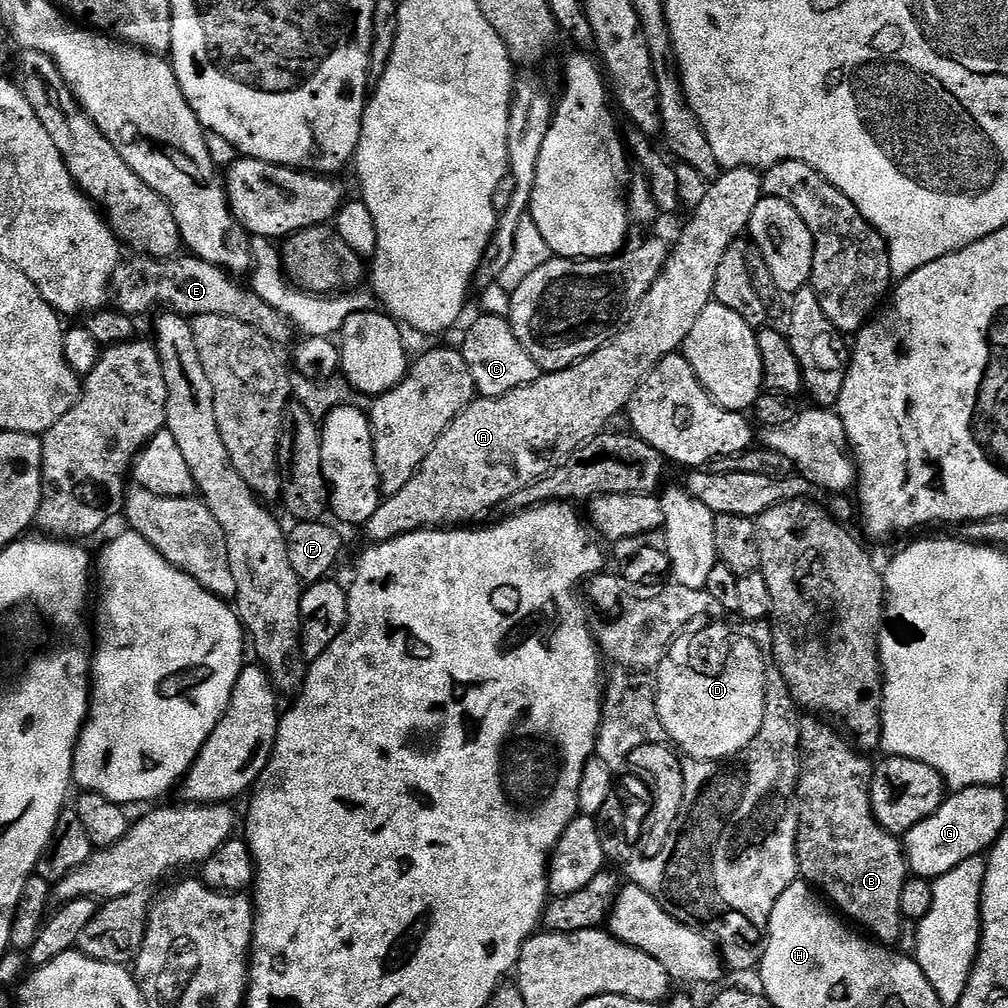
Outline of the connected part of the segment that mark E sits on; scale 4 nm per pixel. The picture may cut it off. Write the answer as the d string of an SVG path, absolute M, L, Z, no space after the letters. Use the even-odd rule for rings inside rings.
M180 254L170 260L151 258L125 259L116 268L110 285L110 300L115 311L139 318L157 310L177 312L180 316L224 316L227 320L246 322L277 346L283 346L294 335L293 327L278 310L268 306L251 287L235 284L233 277L213 264L191 254Z

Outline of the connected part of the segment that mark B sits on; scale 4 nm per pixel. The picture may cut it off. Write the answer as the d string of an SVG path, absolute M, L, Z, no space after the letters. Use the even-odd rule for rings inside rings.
M808 718L801 723L800 781L796 787L800 825L796 839L796 857L800 863L800 876L837 913L843 914L853 925L861 924L856 926L881 945L892 946L900 936L903 887L909 880L910 871L903 843L897 837L891 836L872 813L874 764L868 760L871 759L853 748L831 723L821 722L816 718Z

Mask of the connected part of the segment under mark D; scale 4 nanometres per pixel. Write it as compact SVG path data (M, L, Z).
M704 623L689 624L666 649L656 683L656 713L665 737L685 757L701 762L723 762L739 754L758 734L764 717L770 668L764 665L765 653L753 637L741 636L735 627Z

